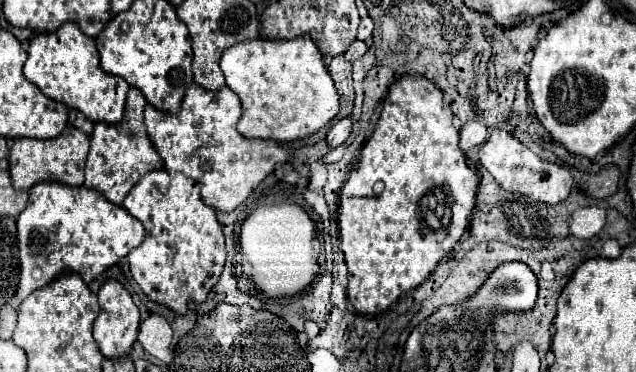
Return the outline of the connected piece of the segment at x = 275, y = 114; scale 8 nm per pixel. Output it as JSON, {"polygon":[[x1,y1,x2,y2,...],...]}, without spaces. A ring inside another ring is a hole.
{"polygon":[[294,37,286,41,278,39,248,39,228,47,222,53,220,69,226,77,226,85,242,101,242,117,238,121,238,131,246,137,272,139,278,143,290,143,306,135,316,133,328,125,338,113,338,93,334,81,324,65,324,59,310,37]]}

